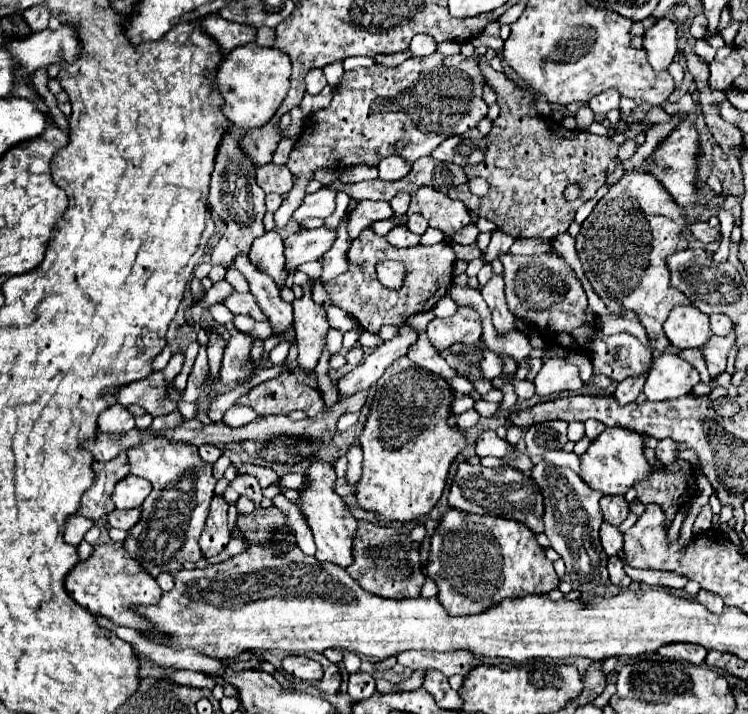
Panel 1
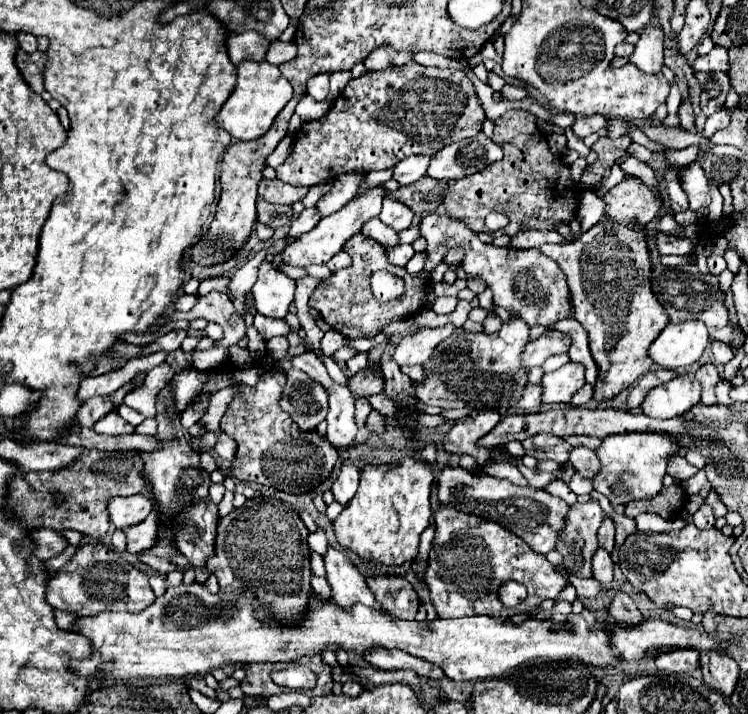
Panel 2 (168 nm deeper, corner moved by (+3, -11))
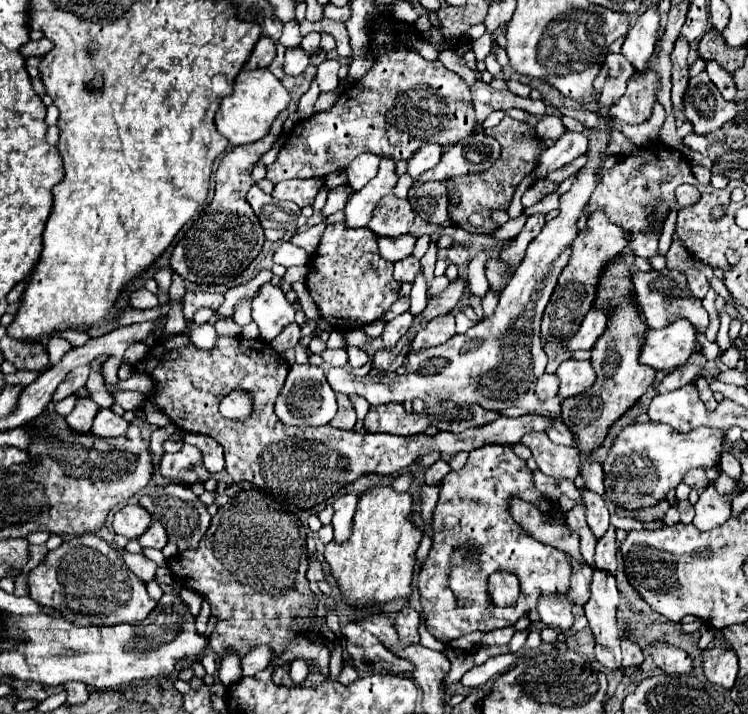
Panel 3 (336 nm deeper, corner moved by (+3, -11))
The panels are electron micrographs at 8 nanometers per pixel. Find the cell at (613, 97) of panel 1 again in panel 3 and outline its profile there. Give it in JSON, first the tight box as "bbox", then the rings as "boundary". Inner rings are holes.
{"bbox":[532,131,588,185],"boundary":[[[566,131],[552,147],[542,151],[542,155],[538,159],[538,165],[536,165],[534,173],[532,173],[534,175],[532,185],[542,181],[548,173],[552,173],[556,169],[562,169],[564,165],[568,165],[576,157],[584,155],[586,153],[586,145],[588,145],[588,139],[582,133]]]}

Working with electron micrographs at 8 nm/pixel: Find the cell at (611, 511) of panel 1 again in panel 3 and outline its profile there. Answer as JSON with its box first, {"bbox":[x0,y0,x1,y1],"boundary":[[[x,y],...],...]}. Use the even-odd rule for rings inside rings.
{"bbox":[596,527,616,575],"boundary":[[[610,527],[596,543],[596,569],[608,571],[612,575],[616,571],[616,535],[614,535],[614,527]]]}

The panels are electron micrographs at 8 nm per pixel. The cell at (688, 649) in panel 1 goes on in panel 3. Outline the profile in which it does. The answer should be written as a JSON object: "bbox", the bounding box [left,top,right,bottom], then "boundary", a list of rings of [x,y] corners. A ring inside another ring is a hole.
{"bbox":[648,643,692,673],"boundary":[[[654,643],[648,647],[648,653],[652,655],[652,661],[664,673],[690,673],[692,671],[690,655],[682,649],[670,647],[668,643]]]}

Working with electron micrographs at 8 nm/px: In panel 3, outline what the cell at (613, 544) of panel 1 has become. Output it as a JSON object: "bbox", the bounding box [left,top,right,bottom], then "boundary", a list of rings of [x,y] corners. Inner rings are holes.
{"bbox":[584,571,622,671],"boundary":[[[594,571],[592,595],[584,605],[584,613],[596,637],[596,661],[600,661],[610,671],[620,671],[622,667],[620,635],[616,627],[616,605],[616,579],[606,571]]]}

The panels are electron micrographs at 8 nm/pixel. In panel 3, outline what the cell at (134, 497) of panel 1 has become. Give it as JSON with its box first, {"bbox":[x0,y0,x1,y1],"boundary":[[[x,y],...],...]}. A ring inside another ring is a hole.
{"bbox":[114,505,152,539],"boundary":[[[126,505],[114,515],[114,531],[128,539],[138,539],[148,527],[152,517],[140,505]]]}

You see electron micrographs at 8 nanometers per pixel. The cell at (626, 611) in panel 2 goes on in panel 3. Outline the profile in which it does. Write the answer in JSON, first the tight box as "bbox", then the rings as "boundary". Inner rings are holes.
{"bbox":[622,637,644,667],"boundary":[[[628,637],[622,639],[622,655],[624,655],[624,663],[622,667],[632,667],[632,665],[642,665],[644,663],[644,655],[640,645],[636,645],[634,641],[628,641]]]}

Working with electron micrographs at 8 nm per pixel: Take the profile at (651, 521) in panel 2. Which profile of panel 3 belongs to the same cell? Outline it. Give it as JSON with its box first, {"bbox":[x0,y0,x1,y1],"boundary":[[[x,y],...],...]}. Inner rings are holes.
{"bbox":[692,484,732,531],"boundary":[[[710,484],[708,491],[700,495],[694,509],[696,509],[696,517],[692,523],[702,531],[722,525],[732,515],[732,503],[726,501],[722,495],[718,495],[713,484]]]}

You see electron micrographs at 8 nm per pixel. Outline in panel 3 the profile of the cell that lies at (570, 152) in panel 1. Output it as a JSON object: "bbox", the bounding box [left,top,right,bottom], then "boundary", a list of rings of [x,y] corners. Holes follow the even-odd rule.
{"bbox":[446,117,538,233],"boundary":[[[504,117],[496,127],[486,129],[486,135],[494,137],[500,145],[502,145],[502,153],[500,159],[484,173],[476,173],[476,175],[464,175],[464,177],[456,177],[450,179],[446,185],[448,189],[458,189],[460,191],[460,203],[456,207],[450,207],[450,215],[456,227],[462,227],[468,233],[492,233],[496,229],[496,225],[490,221],[490,213],[494,209],[502,209],[506,211],[512,195],[518,187],[518,183],[524,179],[524,175],[528,175],[528,171],[534,169],[534,161],[538,157],[538,141],[530,135],[530,127],[522,121],[516,121],[512,117]],[[472,213],[480,213],[484,217],[480,227],[474,227],[468,219]]]}

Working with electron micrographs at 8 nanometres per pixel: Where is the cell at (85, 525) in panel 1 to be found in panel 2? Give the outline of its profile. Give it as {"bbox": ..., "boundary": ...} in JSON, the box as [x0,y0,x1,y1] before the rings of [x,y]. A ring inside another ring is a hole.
{"bbox":[32,529,68,561],"boundary":[[[36,529],[36,533],[32,533],[32,539],[36,541],[36,557],[42,561],[48,561],[52,557],[56,557],[58,553],[62,553],[68,547],[68,539],[54,529]]]}

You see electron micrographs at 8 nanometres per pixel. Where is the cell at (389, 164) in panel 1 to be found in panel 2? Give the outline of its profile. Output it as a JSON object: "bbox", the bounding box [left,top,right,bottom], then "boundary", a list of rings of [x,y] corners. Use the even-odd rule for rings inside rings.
{"bbox":[392,155,430,185],"boundary":[[[412,155],[408,159],[402,159],[400,163],[396,163],[392,179],[398,181],[400,185],[412,185],[414,181],[426,175],[428,161],[430,161],[428,155]]]}

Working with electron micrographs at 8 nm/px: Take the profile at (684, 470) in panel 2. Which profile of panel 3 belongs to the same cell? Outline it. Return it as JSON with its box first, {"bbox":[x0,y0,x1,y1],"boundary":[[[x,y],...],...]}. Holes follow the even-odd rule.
{"bbox":[684,469,710,489],"boundary":[[[692,469],[692,471],[686,473],[684,483],[692,489],[706,489],[710,485],[710,479],[706,477],[706,473],[702,469]]]}

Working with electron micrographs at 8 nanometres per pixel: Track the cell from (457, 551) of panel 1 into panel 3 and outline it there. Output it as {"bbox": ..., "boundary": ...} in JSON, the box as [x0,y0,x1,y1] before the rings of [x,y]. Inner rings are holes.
{"bbox":[418,447,572,643],"boundary":[[[480,447],[470,451],[468,463],[460,471],[450,471],[440,485],[440,497],[432,515],[432,549],[418,573],[418,589],[422,599],[422,611],[426,617],[428,631],[442,643],[450,639],[474,633],[474,631],[494,631],[500,627],[514,625],[520,617],[528,615],[544,593],[566,593],[570,589],[572,565],[568,563],[568,555],[564,551],[556,551],[556,547],[542,545],[532,539],[510,515],[510,499],[522,499],[526,503],[534,503],[542,513],[550,513],[554,503],[544,497],[534,487],[532,471],[526,467],[526,461],[516,457],[512,447]],[[494,571],[510,571],[520,579],[520,603],[512,607],[496,607],[492,597],[486,591],[488,575]]]}

